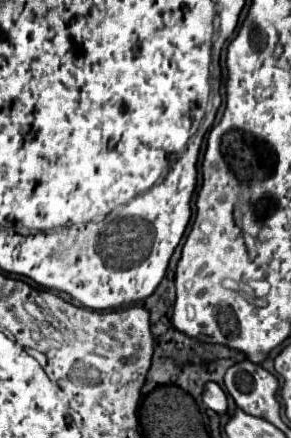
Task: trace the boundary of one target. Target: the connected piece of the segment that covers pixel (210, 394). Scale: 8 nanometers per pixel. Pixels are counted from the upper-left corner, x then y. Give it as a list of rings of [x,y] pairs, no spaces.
[[[213,381],[207,383],[203,389],[203,405],[217,413],[225,413],[227,411],[227,393],[223,391],[223,387]]]

